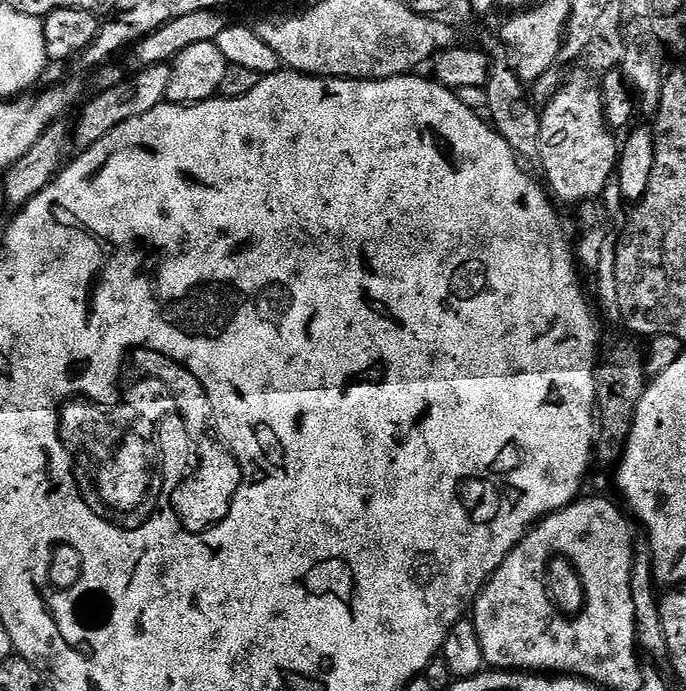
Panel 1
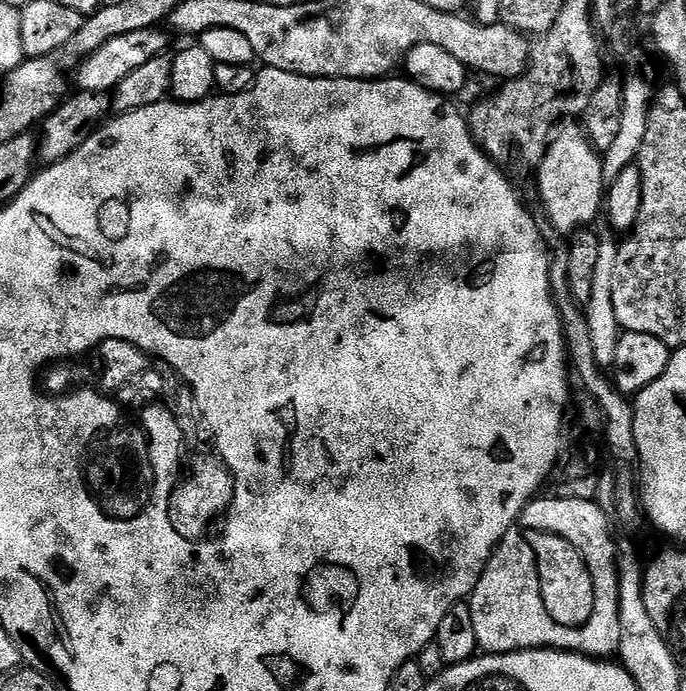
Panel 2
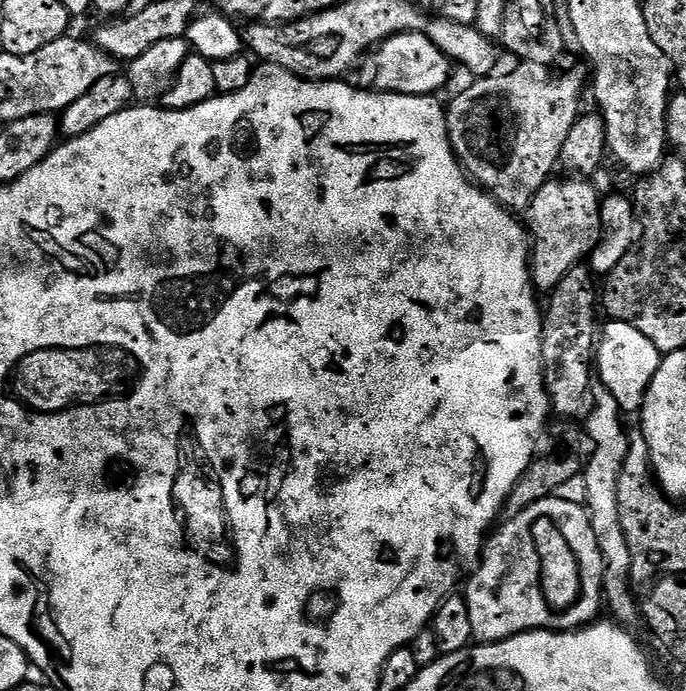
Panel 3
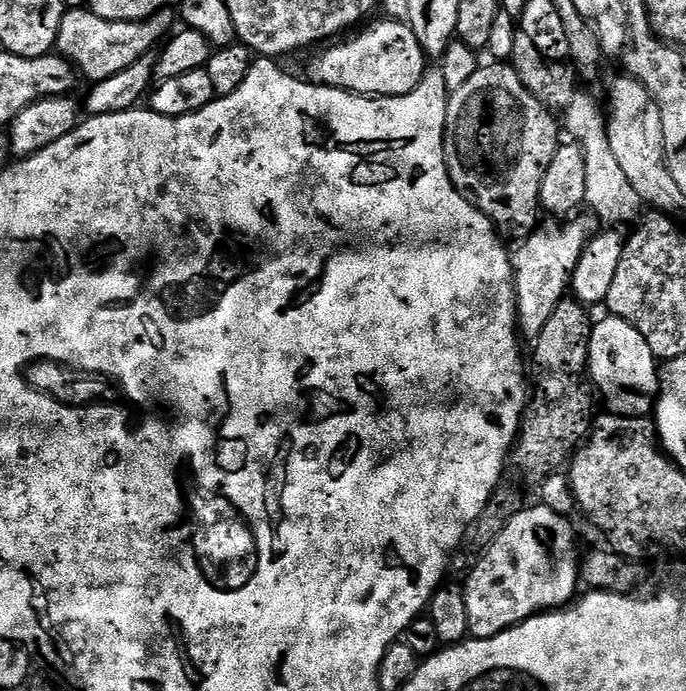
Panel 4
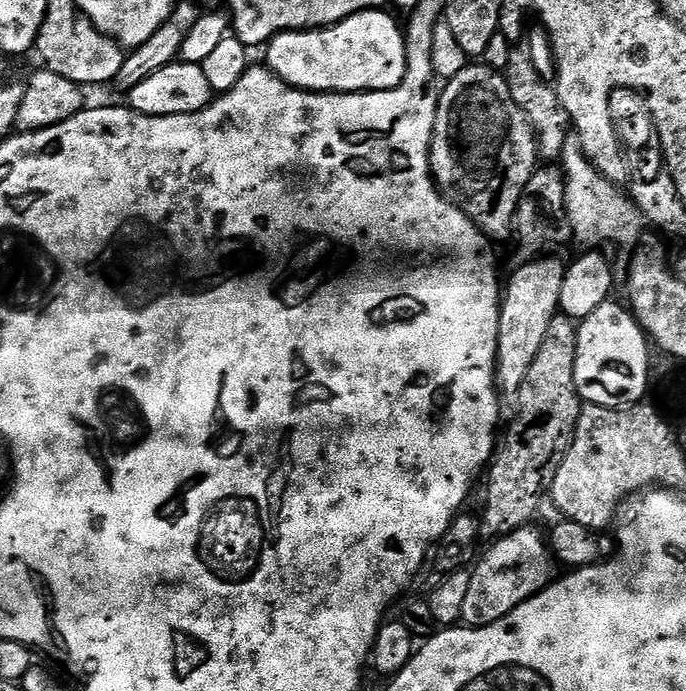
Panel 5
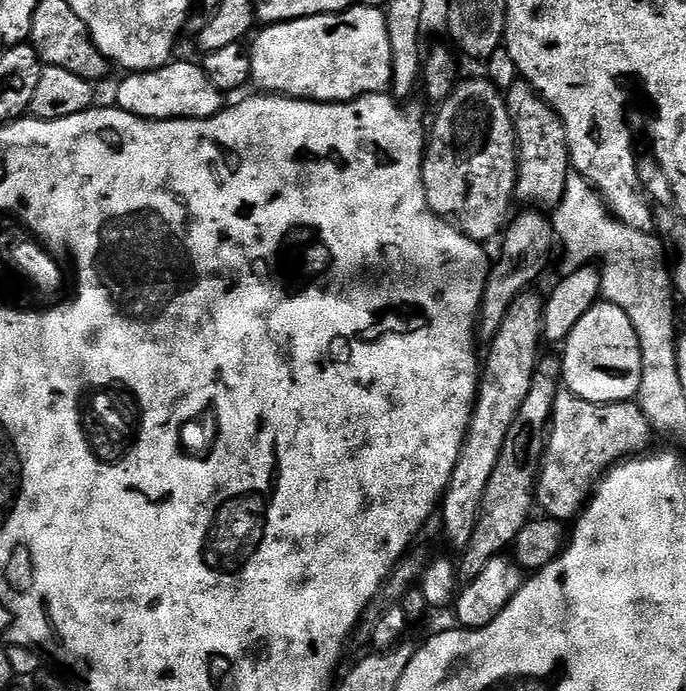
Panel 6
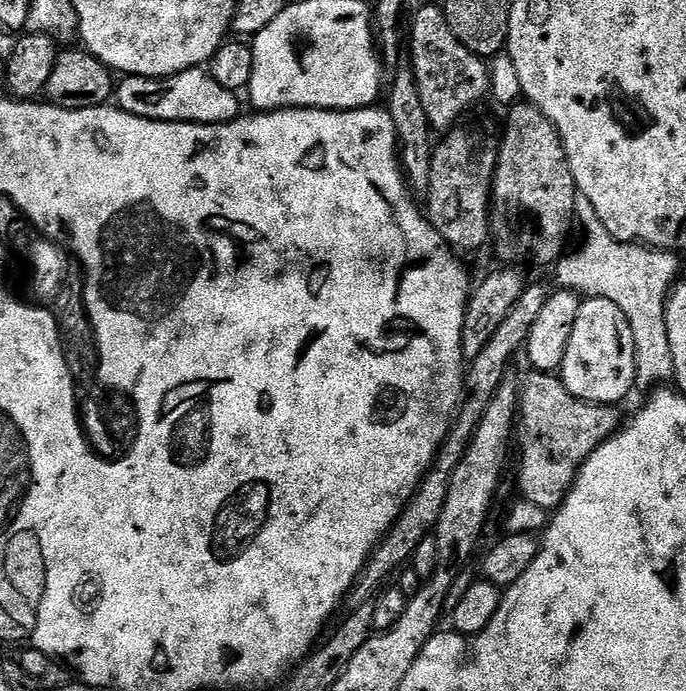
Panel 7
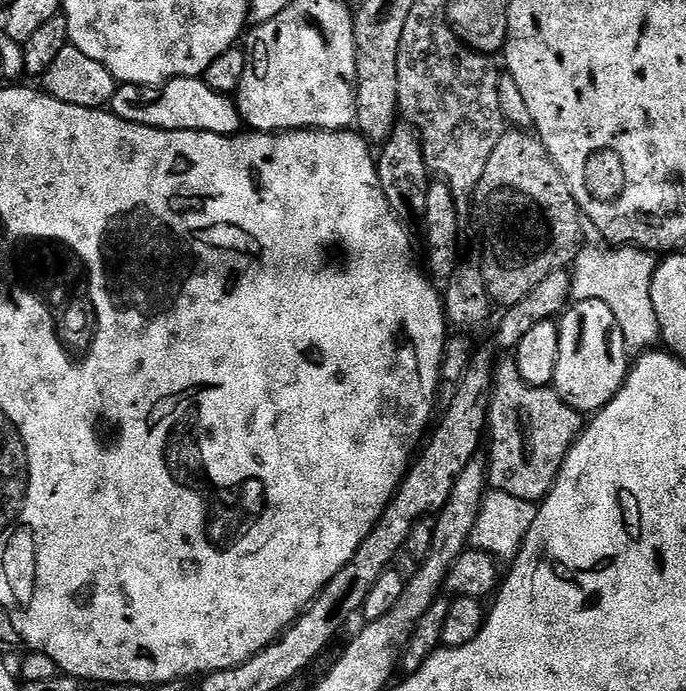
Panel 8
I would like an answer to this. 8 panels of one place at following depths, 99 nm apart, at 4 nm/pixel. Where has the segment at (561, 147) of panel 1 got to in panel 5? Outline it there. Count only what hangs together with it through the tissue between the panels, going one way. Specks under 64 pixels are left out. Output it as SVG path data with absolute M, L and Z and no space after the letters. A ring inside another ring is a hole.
M541 258L531 260L528 264L519 265L512 276L512 281L507 281L506 291L502 296L500 305L500 326L498 328L498 354L496 355L496 383L501 393L516 394L527 382L527 375L534 360L538 357L538 350L542 342L546 341L546 334L550 329L551 320L560 312L560 295L562 282L566 271L565 261L552 260L556 258Z

